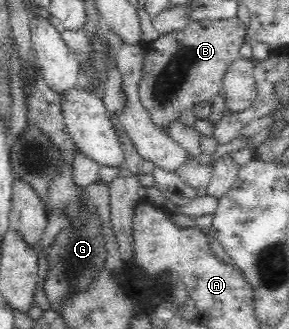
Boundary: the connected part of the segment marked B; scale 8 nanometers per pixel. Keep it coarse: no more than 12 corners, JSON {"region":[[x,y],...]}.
{"region":[[190,22],[144,47],[139,99],[164,128],[220,92],[247,30]]}

